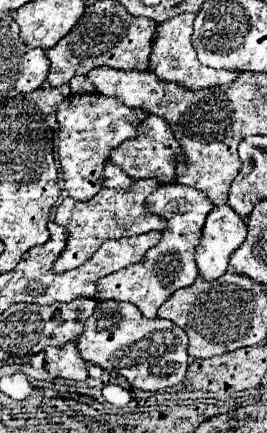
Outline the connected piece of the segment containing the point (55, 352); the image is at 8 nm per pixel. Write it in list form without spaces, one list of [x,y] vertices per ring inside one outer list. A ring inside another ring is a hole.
[[[65,342],[61,348],[47,346],[45,348],[45,368],[53,378],[69,378],[69,380],[87,378],[87,362],[79,358],[75,342]]]

